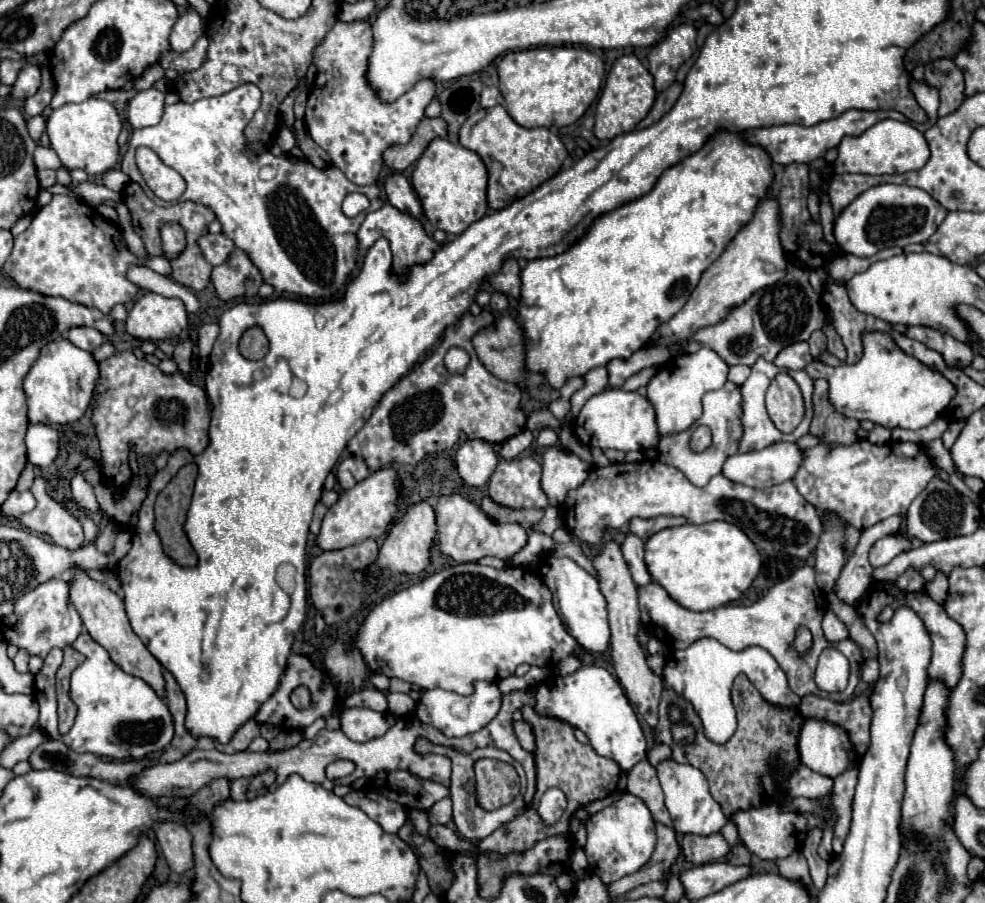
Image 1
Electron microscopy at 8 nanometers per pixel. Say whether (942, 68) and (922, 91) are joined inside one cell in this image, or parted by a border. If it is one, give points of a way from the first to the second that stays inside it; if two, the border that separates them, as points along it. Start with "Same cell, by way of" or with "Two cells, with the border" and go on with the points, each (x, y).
Two cells, with the border (925, 81), (928, 84), (930, 84), (930, 86), (935, 86), (939, 90), (939, 108), (937, 111), (937, 115), (939, 117)

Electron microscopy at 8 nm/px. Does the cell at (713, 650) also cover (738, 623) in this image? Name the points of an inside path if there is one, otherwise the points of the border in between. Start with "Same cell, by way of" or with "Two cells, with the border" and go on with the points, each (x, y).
Two cells, with the border (686, 648), (690, 644), (696, 643), (696, 640), (705, 637), (718, 640), (720, 644), (724, 644), (725, 647), (735, 651), (755, 646)

